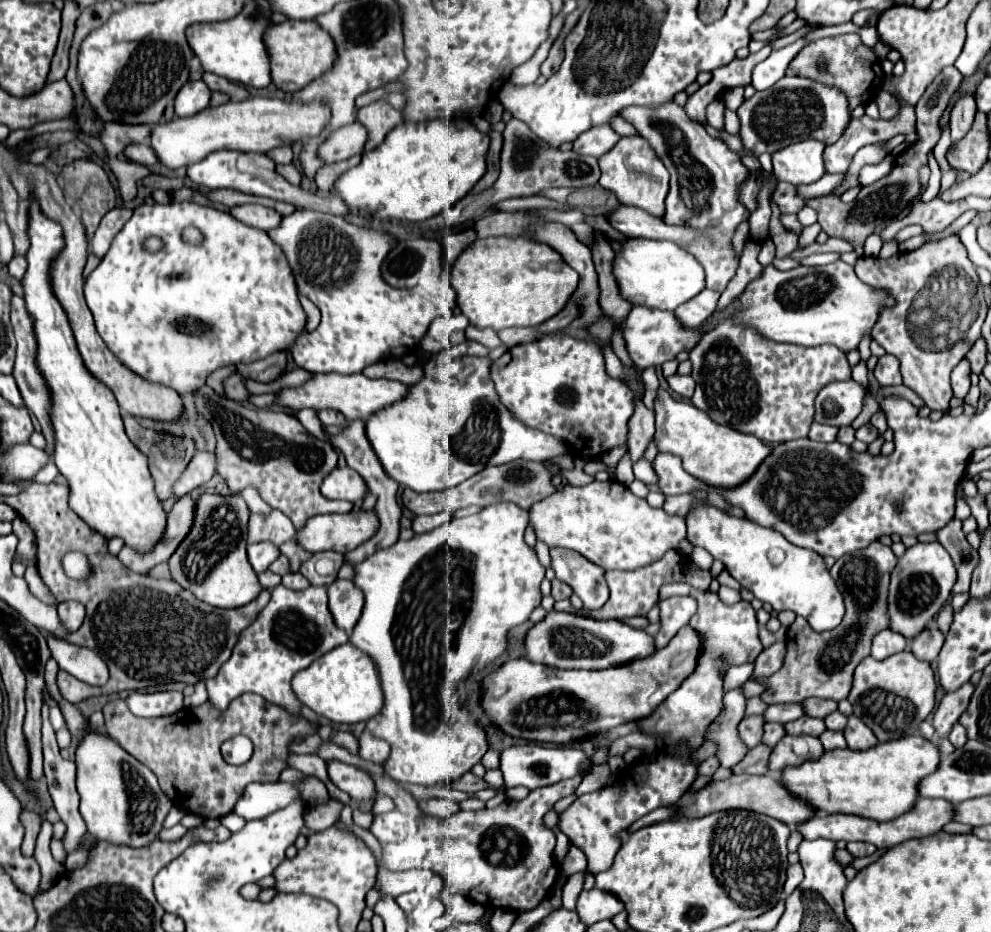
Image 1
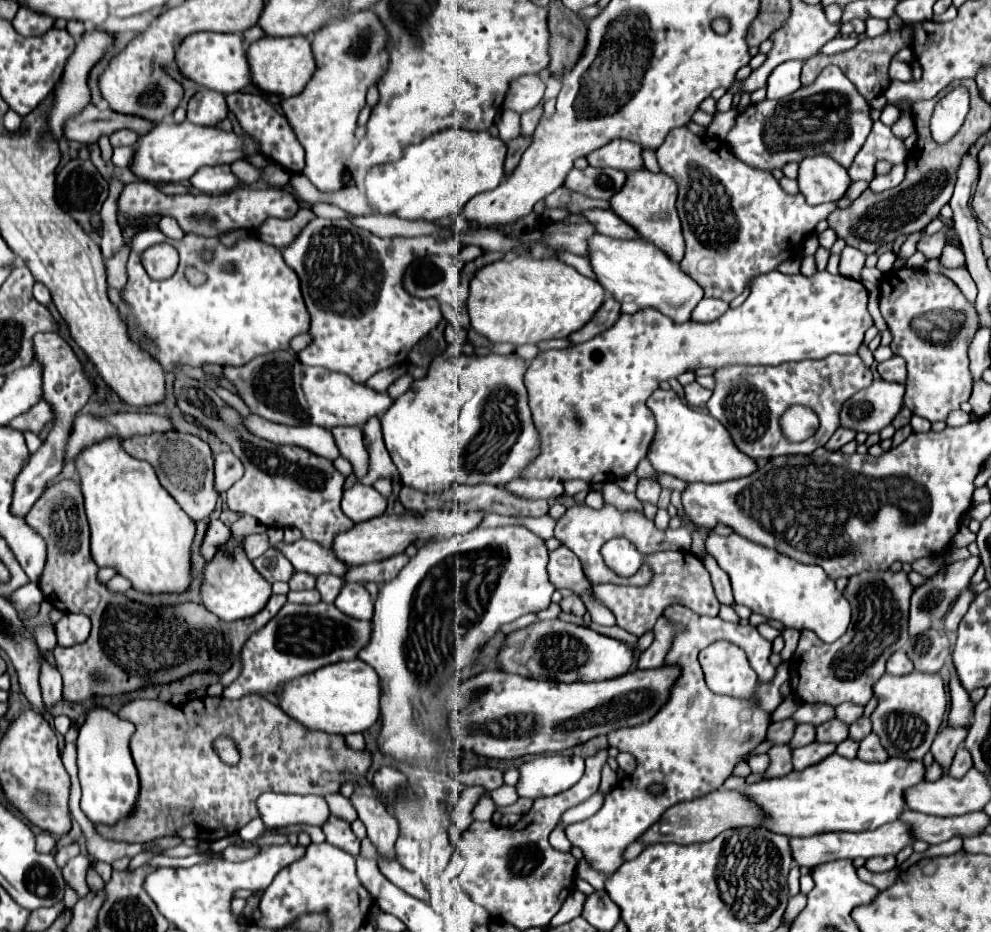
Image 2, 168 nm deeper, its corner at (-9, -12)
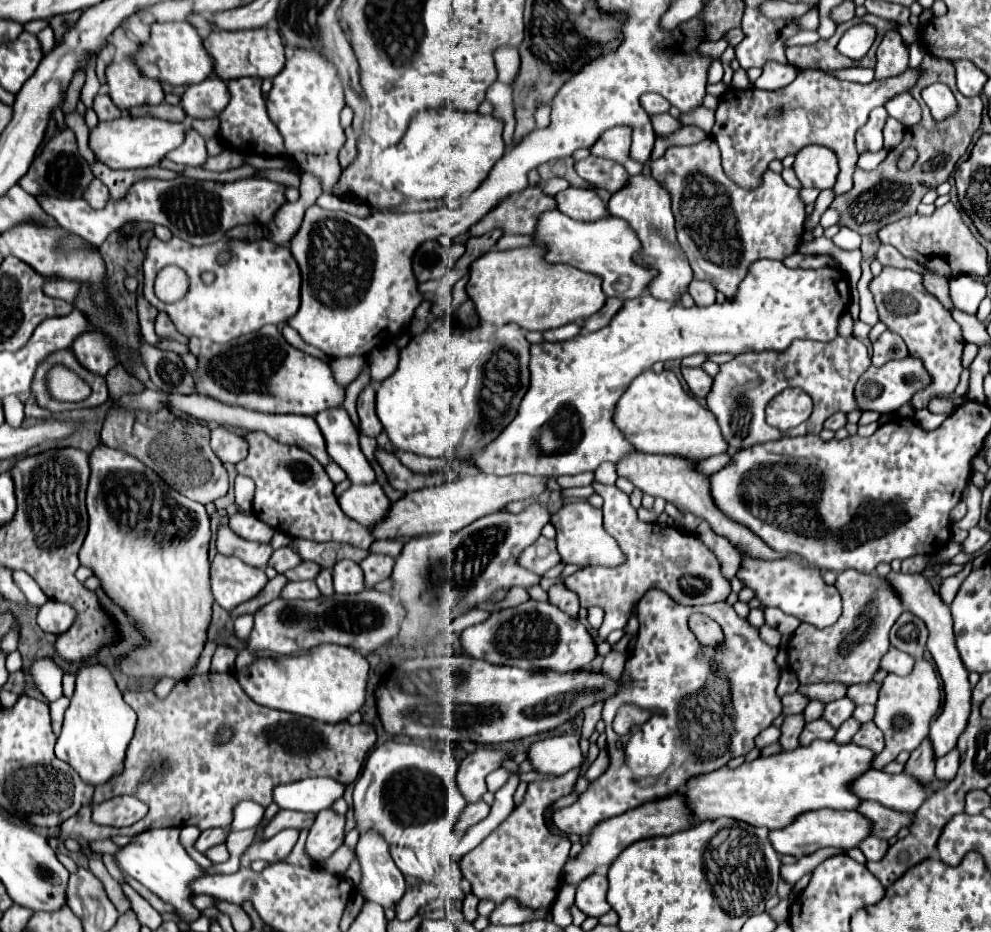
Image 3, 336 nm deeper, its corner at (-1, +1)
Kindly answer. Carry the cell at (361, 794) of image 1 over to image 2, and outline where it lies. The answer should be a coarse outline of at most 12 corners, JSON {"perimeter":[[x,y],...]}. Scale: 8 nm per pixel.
{"perimeter":[[375,796],[349,800],[381,856],[393,858],[397,818]]}

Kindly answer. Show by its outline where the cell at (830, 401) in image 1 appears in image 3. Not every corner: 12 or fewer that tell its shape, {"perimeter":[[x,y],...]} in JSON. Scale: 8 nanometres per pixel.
{"perimeter":[[921,359],[869,367],[857,381],[861,411],[893,413],[929,373]]}

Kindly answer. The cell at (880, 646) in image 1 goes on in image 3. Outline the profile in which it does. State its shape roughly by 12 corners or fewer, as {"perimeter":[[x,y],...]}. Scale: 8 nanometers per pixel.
{"perimeter":[[891,647],[881,661],[881,669],[909,675],[915,659]]}

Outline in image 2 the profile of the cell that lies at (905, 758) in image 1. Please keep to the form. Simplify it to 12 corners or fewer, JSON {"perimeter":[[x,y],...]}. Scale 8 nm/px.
{"perimeter":[[923,760],[821,764],[745,788],[777,834],[899,820]]}

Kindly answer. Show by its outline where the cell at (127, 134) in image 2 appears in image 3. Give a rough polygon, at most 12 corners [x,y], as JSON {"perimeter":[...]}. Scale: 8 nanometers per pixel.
{"perimeter":[[97,93],[93,111],[99,121],[117,119],[121,111],[107,93]]}

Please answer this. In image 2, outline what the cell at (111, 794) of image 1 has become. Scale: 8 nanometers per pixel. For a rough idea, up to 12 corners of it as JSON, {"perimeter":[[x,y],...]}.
{"perimeter":[[93,708],[79,730],[81,810],[113,826],[135,812],[135,726]]}

